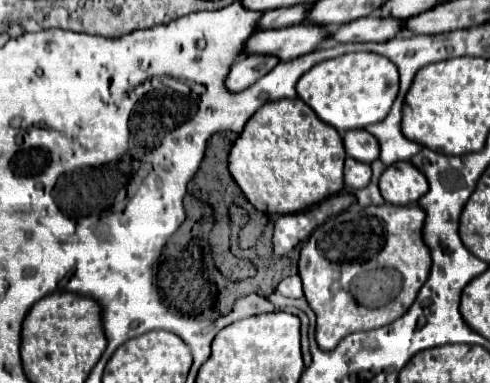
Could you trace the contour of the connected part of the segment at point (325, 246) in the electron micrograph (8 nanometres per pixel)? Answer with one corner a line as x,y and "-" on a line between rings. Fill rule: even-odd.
383,203
347,209
311,233
301,247
299,275
305,299
317,315
317,343
323,351
333,351
351,333
385,327
407,313
431,271
431,251
423,241
423,225
425,211
421,205
397,207
-
375,267
395,267
403,275
403,293
395,297
395,303
387,303
377,311
359,307
351,299
351,291
347,291
357,273

